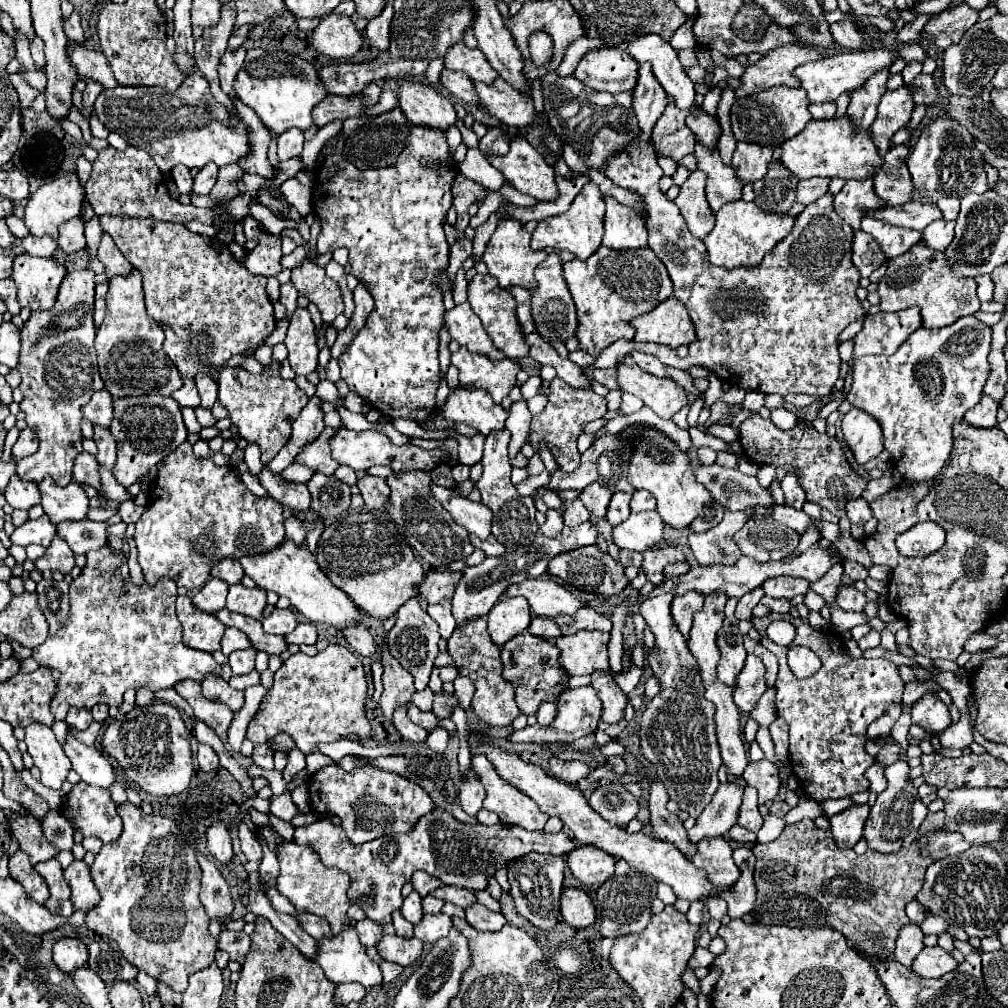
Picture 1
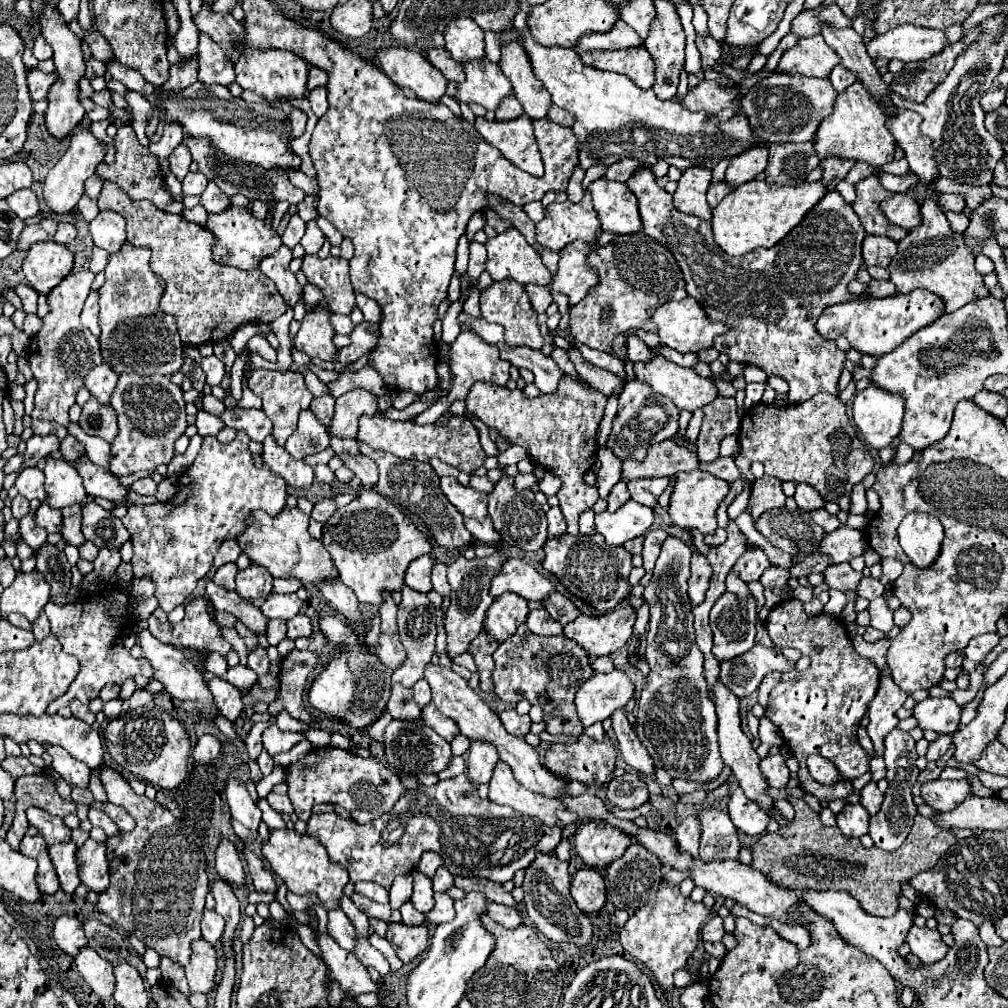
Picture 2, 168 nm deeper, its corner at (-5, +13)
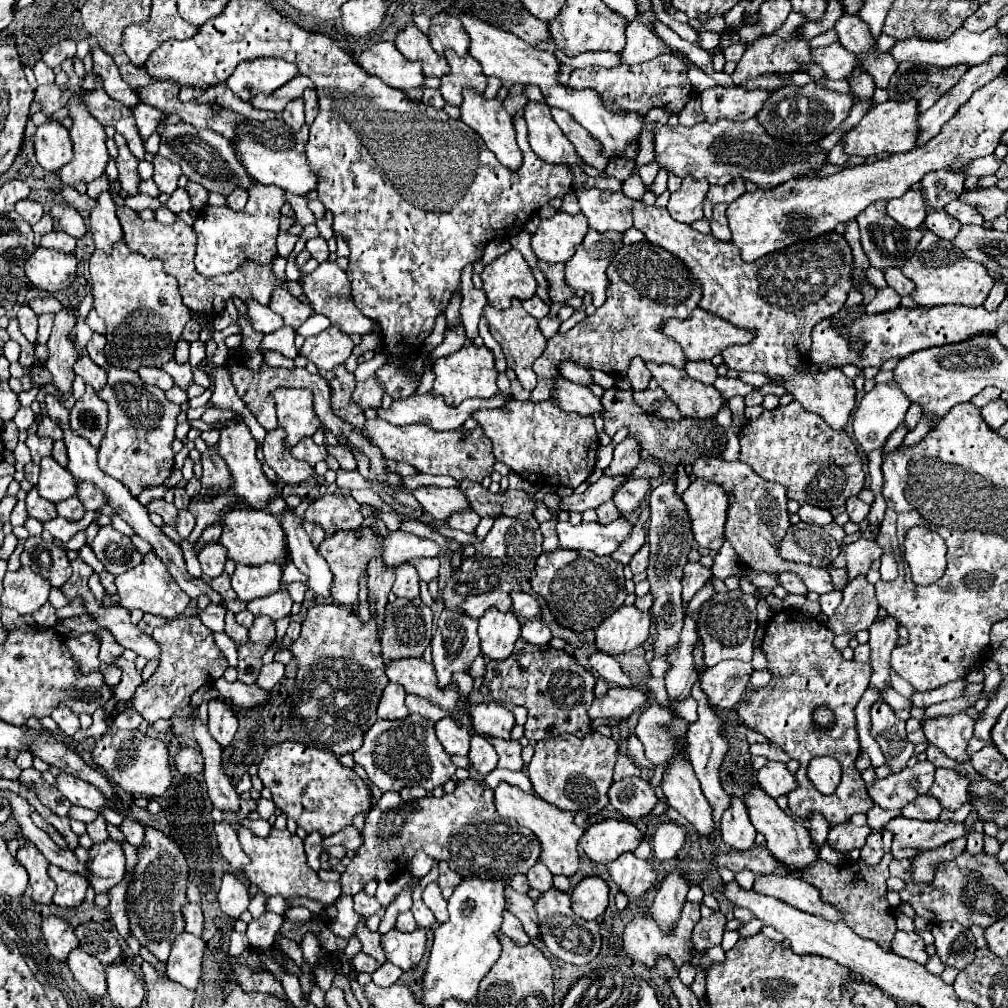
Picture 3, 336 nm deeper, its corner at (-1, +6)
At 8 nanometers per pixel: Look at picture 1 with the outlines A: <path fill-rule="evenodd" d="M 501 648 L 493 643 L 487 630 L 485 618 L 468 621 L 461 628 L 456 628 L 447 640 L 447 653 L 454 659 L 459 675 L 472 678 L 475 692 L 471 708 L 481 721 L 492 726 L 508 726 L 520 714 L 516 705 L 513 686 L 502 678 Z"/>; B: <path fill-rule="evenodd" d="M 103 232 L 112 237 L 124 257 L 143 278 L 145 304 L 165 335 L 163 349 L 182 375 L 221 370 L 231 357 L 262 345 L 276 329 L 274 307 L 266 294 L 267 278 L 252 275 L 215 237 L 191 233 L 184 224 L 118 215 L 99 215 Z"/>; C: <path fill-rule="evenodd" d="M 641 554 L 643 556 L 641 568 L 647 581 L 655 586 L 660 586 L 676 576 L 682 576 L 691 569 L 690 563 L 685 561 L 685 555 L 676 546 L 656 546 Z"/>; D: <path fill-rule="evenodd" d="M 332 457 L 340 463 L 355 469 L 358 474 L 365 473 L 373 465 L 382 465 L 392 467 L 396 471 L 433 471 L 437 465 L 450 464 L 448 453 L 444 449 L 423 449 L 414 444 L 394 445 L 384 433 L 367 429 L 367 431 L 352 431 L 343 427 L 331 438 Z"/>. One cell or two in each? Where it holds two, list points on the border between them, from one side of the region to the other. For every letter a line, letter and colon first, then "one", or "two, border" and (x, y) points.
A: one
B: one
C: two, border (684, 561), (669, 564), (662, 571), (663, 578), (660, 581), (661, 583)
D: one

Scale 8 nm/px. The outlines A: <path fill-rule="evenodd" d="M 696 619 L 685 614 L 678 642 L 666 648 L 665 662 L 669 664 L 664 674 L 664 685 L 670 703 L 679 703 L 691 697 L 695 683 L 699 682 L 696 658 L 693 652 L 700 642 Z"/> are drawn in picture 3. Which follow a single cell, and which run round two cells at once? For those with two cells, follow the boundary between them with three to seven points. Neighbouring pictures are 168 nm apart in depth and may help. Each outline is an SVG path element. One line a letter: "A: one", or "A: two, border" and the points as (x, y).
A: one

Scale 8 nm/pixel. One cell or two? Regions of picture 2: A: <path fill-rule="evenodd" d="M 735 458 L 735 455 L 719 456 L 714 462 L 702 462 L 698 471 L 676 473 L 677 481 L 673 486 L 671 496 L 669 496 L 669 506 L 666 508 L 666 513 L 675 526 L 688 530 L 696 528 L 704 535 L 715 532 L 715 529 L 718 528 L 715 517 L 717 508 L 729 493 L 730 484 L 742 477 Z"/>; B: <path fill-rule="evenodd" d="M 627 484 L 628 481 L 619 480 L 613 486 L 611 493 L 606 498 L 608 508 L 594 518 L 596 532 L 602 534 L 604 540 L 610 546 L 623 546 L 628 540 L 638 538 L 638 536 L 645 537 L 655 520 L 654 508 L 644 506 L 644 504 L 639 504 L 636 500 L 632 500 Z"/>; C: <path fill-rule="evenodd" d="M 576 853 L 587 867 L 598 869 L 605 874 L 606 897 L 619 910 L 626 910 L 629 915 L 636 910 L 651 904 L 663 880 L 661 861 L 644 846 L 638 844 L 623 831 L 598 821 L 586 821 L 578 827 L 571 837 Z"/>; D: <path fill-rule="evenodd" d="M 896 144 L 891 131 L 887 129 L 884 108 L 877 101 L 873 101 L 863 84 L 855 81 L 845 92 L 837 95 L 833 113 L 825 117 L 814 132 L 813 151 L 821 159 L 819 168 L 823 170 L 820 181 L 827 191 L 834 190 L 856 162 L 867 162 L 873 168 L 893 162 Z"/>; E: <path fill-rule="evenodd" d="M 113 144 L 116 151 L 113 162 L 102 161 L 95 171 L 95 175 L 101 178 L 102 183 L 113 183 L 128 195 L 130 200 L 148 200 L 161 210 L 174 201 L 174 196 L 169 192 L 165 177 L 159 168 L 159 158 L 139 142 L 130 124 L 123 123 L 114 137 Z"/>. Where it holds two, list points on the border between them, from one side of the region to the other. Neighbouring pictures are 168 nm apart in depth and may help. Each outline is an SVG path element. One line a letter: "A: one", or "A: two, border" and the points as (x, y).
A: two, border (698, 470), (708, 471), (730, 483)
B: two, border (630, 499), (614, 511), (606, 510)
C: two, border (632, 839), (624, 852), (604, 872)
D: two, border (821, 161), (826, 158), (846, 158), (856, 161)
E: one

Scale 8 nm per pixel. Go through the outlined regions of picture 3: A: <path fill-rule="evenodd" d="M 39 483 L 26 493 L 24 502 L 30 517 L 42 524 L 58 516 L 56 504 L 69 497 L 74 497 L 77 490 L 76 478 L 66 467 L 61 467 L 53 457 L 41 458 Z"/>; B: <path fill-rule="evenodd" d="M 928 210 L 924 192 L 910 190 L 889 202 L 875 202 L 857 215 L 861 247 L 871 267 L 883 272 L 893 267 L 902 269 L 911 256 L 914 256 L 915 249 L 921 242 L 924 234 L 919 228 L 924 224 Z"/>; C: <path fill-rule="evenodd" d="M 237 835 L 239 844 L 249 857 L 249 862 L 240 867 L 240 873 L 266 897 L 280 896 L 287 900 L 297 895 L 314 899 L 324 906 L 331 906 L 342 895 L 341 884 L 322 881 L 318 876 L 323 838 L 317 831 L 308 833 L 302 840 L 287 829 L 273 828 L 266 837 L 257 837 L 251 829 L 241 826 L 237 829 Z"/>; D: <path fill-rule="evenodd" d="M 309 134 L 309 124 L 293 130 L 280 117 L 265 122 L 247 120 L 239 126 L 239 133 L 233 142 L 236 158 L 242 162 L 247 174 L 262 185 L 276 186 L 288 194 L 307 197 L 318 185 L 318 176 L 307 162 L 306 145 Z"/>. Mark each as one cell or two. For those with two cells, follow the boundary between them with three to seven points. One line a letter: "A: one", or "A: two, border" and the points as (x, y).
A: two, border (36, 485), (36, 491), (43, 498), (56, 503)
B: two, border (887, 202), (885, 209), (890, 216), (902, 226), (918, 229)
C: two, border (303, 840), (305, 861), (317, 872)
D: one

